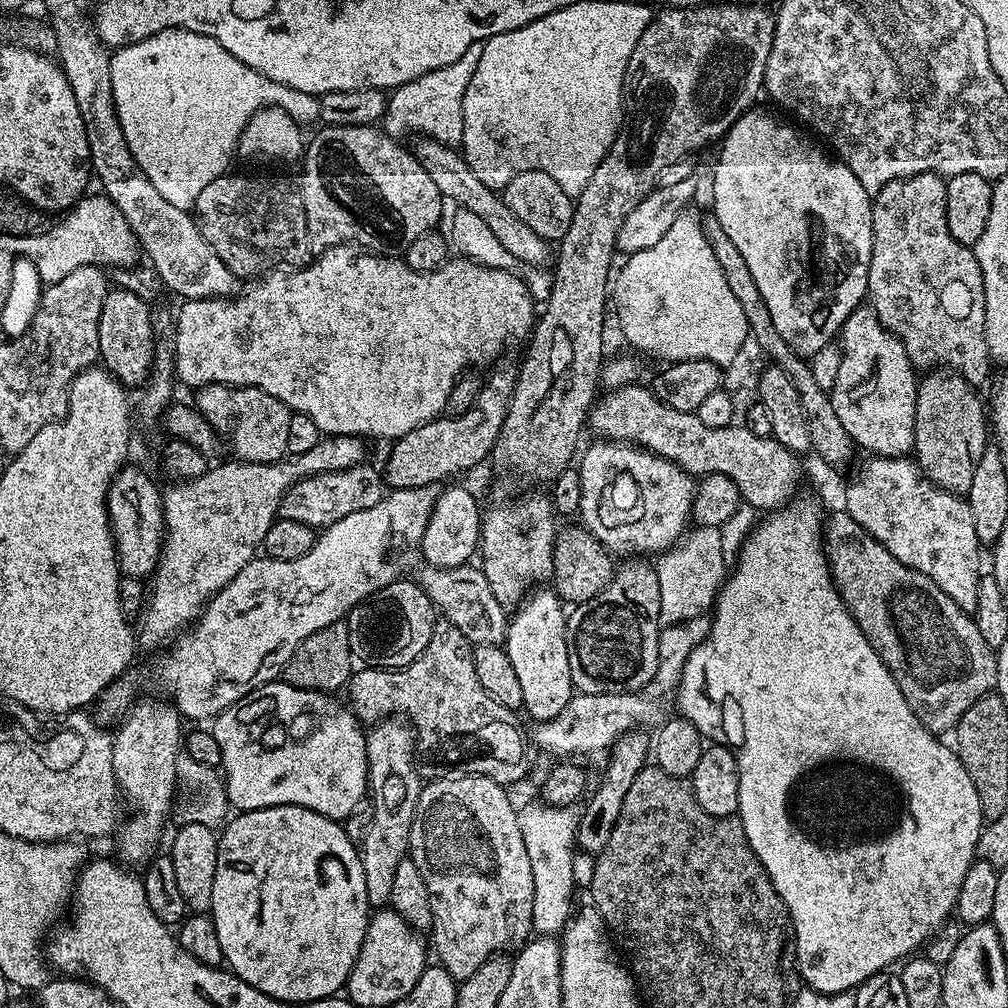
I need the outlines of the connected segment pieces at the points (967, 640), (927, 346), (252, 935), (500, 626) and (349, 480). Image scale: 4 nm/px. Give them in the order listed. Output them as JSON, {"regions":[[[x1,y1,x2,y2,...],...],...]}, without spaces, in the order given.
{"regions":[[[837,510,829,520,827,517,822,528,822,551,828,557,828,566,832,570,832,581,836,583,836,589,848,607,848,613,852,615,854,622,858,622,862,634,866,634,870,646,876,648,882,662,890,670,894,682,898,682,898,690,902,690,912,713,920,719,922,726,926,726,930,731,937,734,951,733,957,722,960,721,960,715,970,706,974,706,974,702,978,702,978,698,989,695,996,686,996,654,993,648,986,646,986,641,982,639,975,619,969,613,963,612,954,602,954,598,942,594,942,590,938,590,938,586,934,586,934,582,930,578,926,578,926,574,913,568,907,568,905,564,898,562,898,558,894,558,894,554,890,554,890,550,886,550,886,546,882,546,882,542,878,542,869,532,864,532,862,526,858,526,858,522,854,522,854,518,850,518,848,512]],[[923,172,914,176,907,176,901,180,890,182,882,186,880,192,875,193,872,201,872,257,868,271,868,295,871,308,878,314,882,326,894,333,906,346,906,354,910,358,913,368,917,370,955,370,966,378,966,382,973,386,980,386,984,379,987,381,990,357,986,340,986,302,984,301,983,274,976,261,973,249,966,244,959,244,950,234,950,226,946,226,946,180,937,172]],[[275,804,273,808,256,806,251,810,253,812,244,812,241,816,233,815,223,825,224,833,222,831,219,833,216,842,218,866,214,870,210,915,214,922,214,930,218,930,218,946,222,946,224,964,239,980,254,986,254,990,275,1000,283,1000,288,1006,292,1004,307,1006,315,1000,335,997,339,993,336,991,339,988,341,991,347,985,350,970,354,970,354,962,358,958,358,950,362,950,370,919,370,905,366,898,366,874,362,874,362,862,357,845,350,838,346,838,343,827,337,821,297,804]],[[463,564,457,568,421,567,418,583,430,598,433,608,441,617,447,618,451,624,458,626,462,634,473,646,478,644,503,645,508,639,509,613,500,605,498,598,490,590,490,582,486,582,484,569]],[[361,462,350,470,314,474,300,480,282,498,278,513,281,520,293,520,310,526,313,530,323,530,328,525,346,518,346,514,358,514,358,510,370,510,386,494,386,485,381,469,371,468,368,462]]]}

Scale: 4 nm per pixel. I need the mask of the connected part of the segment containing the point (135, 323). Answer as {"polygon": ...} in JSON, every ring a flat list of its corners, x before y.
{"polygon":[[113,287,102,302,102,314,98,318,99,363,125,386,143,385,152,375,152,359,158,351,152,333,152,311,138,294,121,287]]}

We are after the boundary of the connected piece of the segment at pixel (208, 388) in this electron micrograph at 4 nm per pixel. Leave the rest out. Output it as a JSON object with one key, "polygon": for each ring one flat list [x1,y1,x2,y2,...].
{"polygon":[[205,384,195,393,194,406,237,461,245,464,269,464,285,459,286,437,292,412,278,398,260,388,245,388,231,384]]}

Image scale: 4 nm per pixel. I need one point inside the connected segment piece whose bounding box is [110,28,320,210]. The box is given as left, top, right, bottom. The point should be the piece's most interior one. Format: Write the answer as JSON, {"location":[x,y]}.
{"location":[182,101]}

